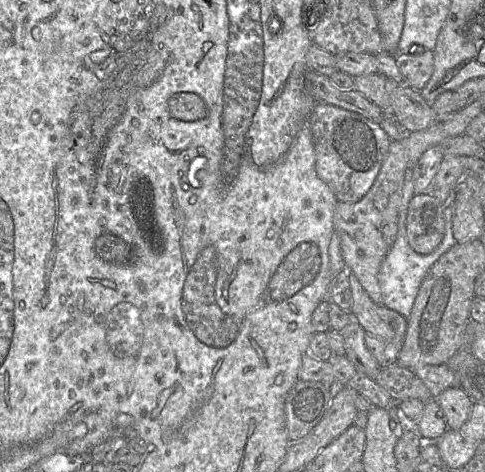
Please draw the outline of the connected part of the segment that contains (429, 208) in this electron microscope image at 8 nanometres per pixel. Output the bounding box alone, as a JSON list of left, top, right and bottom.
[406,194,445,254]

